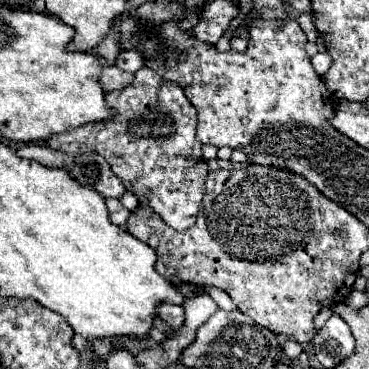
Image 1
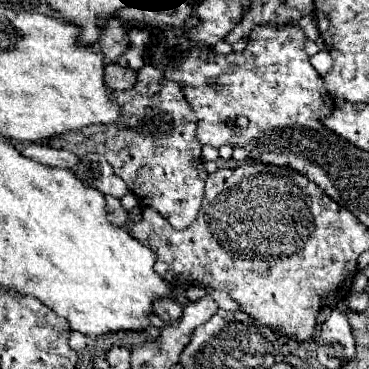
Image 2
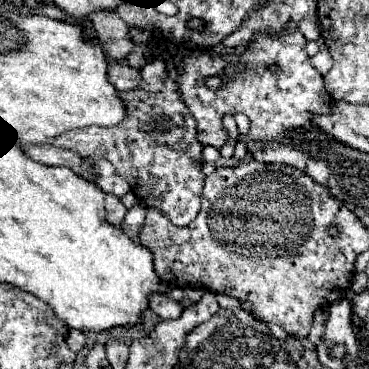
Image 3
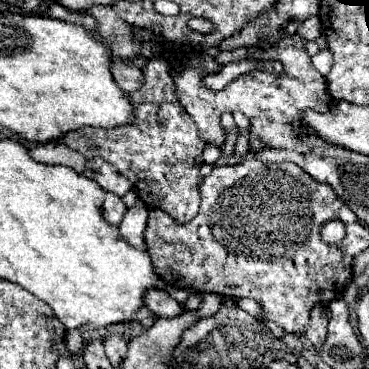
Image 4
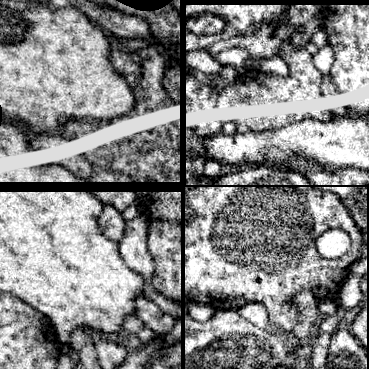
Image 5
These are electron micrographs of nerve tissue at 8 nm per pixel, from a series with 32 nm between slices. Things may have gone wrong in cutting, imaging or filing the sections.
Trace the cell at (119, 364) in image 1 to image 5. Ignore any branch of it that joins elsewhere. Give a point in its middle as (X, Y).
(111, 355)

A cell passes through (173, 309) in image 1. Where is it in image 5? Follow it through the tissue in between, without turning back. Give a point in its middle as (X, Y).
(149, 313)

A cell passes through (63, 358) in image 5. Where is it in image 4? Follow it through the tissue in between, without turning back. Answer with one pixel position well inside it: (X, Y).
(65, 367)

